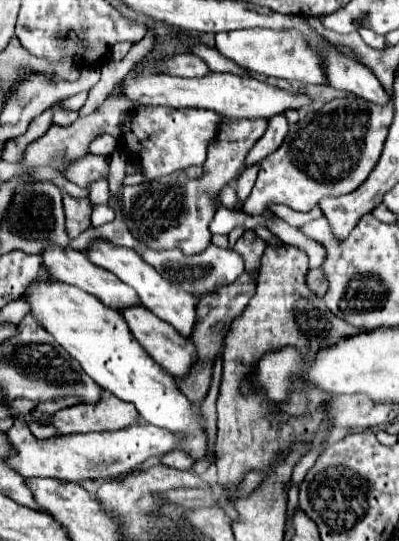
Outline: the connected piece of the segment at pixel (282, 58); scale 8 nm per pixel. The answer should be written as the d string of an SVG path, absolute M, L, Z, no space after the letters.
M251 28L251 30L221 32L221 34L215 34L215 48L223 56L227 56L235 64L251 72L259 72L259 74L275 76L275 78L299 80L307 84L325 84L325 74L323 74L317 52L295 30L275 32L267 28Z

